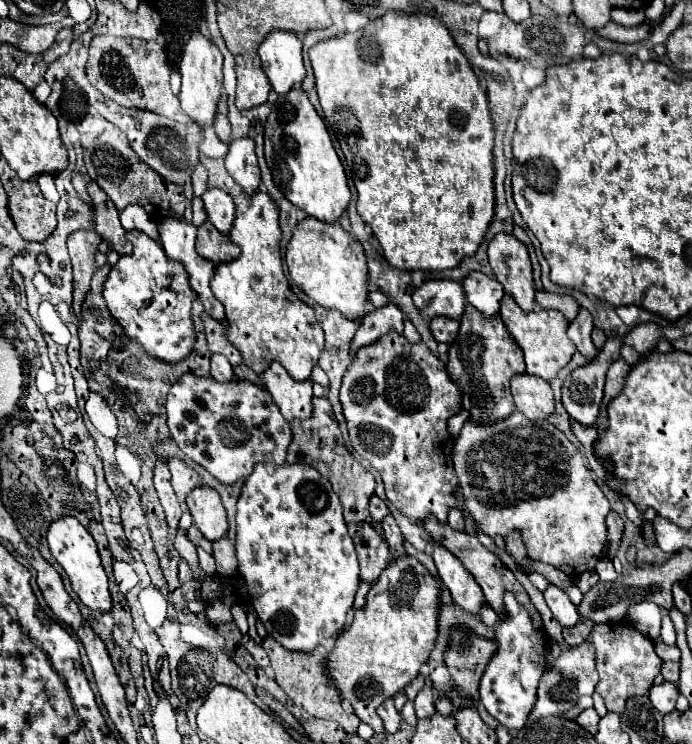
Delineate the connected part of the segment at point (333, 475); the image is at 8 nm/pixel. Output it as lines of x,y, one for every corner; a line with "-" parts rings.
313,396
313,406
315,406
315,410
313,410
311,418
289,422
293,440
291,440
291,446
287,448
287,462
289,464
305,462
309,466
315,466
315,470
319,470
333,484
333,490
335,490
335,494
339,496
339,500
343,504
345,522
363,522
369,516
367,506
369,506
369,496
375,490
375,480
351,456
351,452
345,448
345,442
343,442
339,424
333,418
331,402
327,398

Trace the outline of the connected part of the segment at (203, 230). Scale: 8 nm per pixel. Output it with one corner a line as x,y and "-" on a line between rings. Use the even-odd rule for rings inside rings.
209,222
201,224
197,230
197,250
203,258
211,260
213,264
231,262
239,256
239,246
229,240
229,236
221,234

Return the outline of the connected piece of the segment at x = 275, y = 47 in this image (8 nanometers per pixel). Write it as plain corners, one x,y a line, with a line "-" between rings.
271,32
259,48
263,70
277,94
287,94
305,78
301,40
291,32

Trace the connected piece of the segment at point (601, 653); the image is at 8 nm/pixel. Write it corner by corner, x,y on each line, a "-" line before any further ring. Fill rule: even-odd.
599,624
593,628
589,638
597,652
597,670
599,670
597,692
603,696
609,712
621,714
625,710
627,698
649,694
649,688
653,686
653,678
661,670
661,658
655,654
651,638
645,638
633,626

